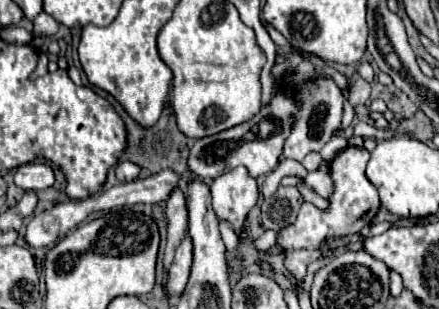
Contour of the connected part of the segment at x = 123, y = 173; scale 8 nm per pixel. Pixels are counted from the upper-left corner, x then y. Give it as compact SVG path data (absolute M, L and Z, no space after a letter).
M123 161L115 167L115 175L121 183L127 183L127 181L133 181L137 175L139 175L139 167L131 161Z

